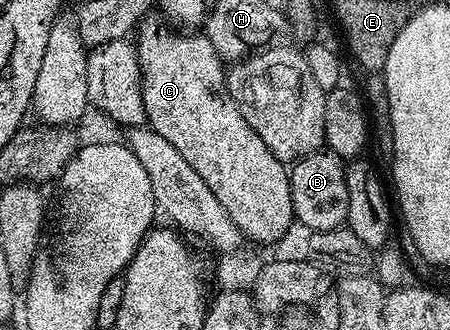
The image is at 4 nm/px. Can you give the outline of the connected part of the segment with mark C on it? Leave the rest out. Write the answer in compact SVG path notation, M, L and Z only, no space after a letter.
M145 18L137 28L137 36L139 35L139 39L137 38L137 50L139 52L139 68L143 73L143 96L145 97L147 123L151 130L161 133L161 137L165 137L165 141L169 141L169 145L173 145L173 149L177 149L177 153L181 153L181 157L185 157L185 161L189 161L193 165L193 169L197 169L197 173L201 173L201 181L205 181L205 185L209 185L209 189L213 189L213 197L217 197L217 201L221 201L225 213L229 213L229 217L233 217L233 223L241 229L248 240L253 239L257 243L277 242L290 229L291 223L293 227L293 224L296 222L295 214L293 213L293 197L291 196L291 176L284 160L278 159L269 149L269 145L265 145L265 141L261 141L261 137L257 137L257 133L253 133L249 121L245 121L245 117L241 117L241 109L237 109L233 97L227 91L224 60L220 59L217 52L215 52L206 34L178 33L175 31L171 33L169 31L171 29L168 26L165 26L162 22L159 24L153 18Z

